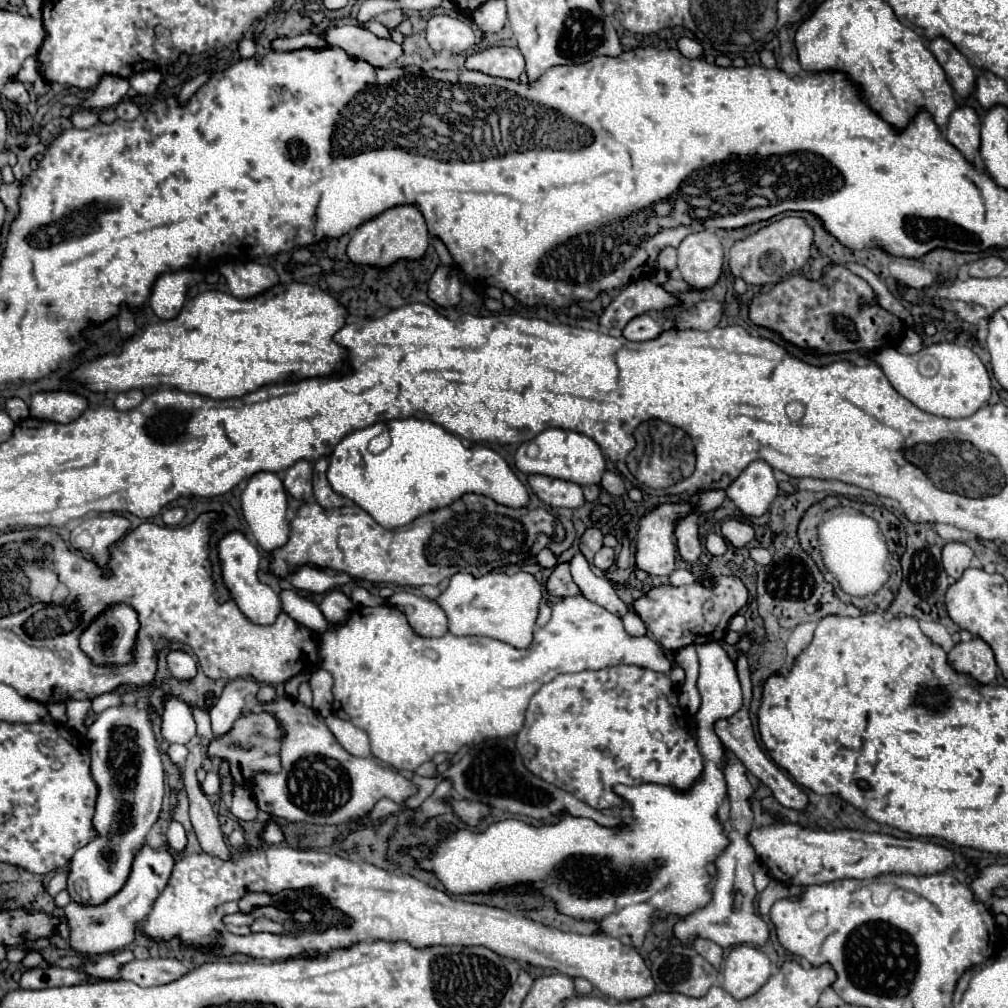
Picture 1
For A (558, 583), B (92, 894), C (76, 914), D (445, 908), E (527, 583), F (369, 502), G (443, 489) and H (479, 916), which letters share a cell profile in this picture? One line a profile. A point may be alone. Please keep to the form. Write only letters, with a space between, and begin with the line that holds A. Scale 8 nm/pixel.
A
B
C
D H
E
F G

